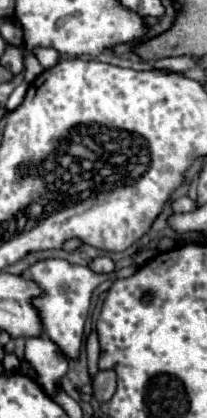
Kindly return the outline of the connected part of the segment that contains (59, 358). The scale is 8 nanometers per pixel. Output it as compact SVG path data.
M46 336L26 340L26 362L34 368L38 384L52 394L68 372L68 360Z

